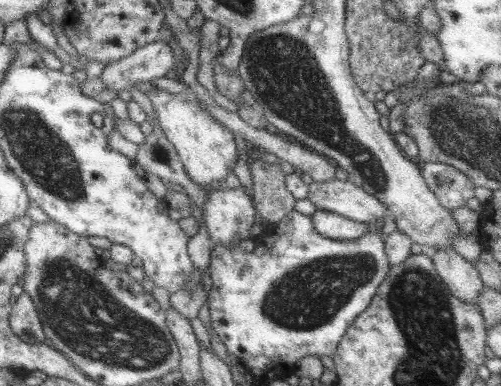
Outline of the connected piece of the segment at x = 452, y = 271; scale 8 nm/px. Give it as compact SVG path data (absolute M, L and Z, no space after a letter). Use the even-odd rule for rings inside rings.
M452 247L434 249L434 251L428 251L428 255L433 261L438 277L445 283L450 295L464 303L476 304L484 284L474 264L464 260Z

